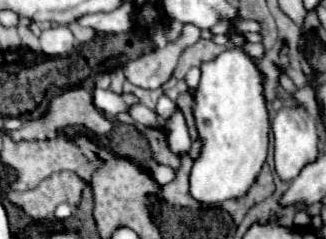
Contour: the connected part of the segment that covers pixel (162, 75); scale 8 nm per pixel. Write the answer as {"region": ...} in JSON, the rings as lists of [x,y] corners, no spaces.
{"region":[[[185,24],[177,42],[173,40],[149,54],[139,56],[137,60],[129,60],[123,66],[127,80],[139,88],[159,88],[171,78],[171,72],[177,66],[179,56],[185,52],[185,48],[199,40],[199,34],[201,30],[197,26]]]}

